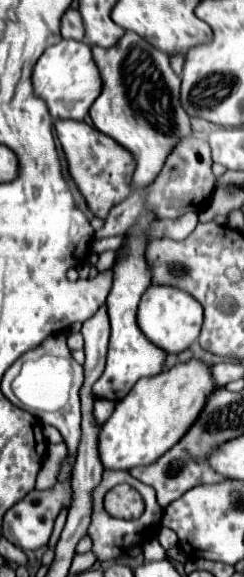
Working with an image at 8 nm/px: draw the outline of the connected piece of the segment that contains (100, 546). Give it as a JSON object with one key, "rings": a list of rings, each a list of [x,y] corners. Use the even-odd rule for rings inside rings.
{"rings":[[[105,471],[103,473],[103,481],[99,483],[97,491],[93,493],[93,515],[91,515],[91,525],[89,525],[89,537],[93,539],[93,553],[97,555],[99,561],[109,561],[109,559],[115,559],[117,555],[125,553],[131,545],[143,545],[145,541],[153,539],[161,527],[161,517],[163,517],[163,509],[159,507],[157,499],[155,499],[155,491],[151,487],[147,487],[145,483],[137,481],[135,477],[131,477],[127,471],[121,471],[121,473],[111,473],[111,471]],[[117,483],[127,483],[131,487],[135,487],[143,501],[145,501],[145,513],[139,517],[139,519],[133,519],[133,521],[125,521],[125,519],[115,519],[111,517],[105,509],[103,509],[103,497],[109,489],[113,489]]]}

